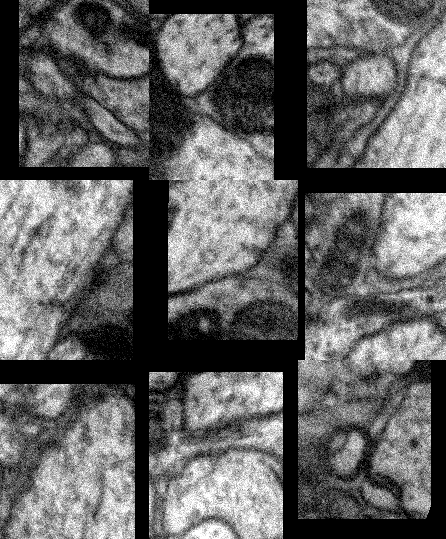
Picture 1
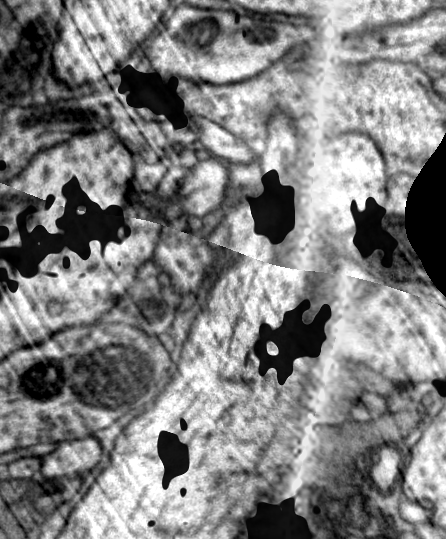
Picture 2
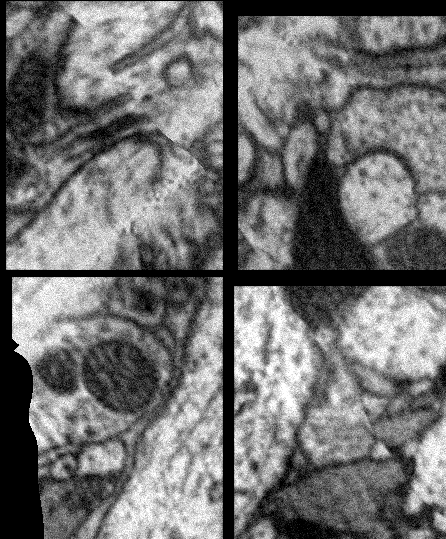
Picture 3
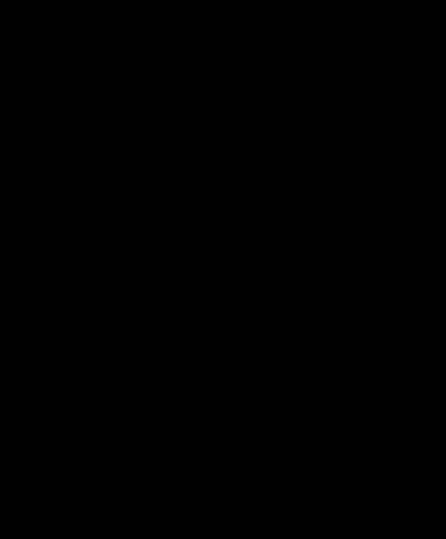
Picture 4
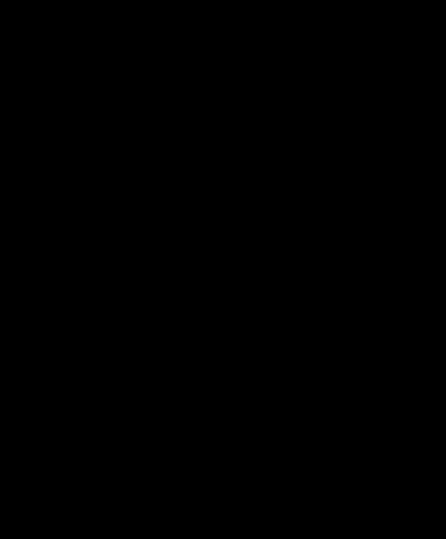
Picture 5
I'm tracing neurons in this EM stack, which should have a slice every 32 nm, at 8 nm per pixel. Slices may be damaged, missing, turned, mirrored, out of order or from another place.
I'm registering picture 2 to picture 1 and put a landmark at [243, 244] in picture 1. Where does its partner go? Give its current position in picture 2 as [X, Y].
[95, 291]

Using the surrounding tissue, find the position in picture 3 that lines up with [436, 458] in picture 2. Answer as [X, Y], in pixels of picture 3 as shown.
[441, 462]

